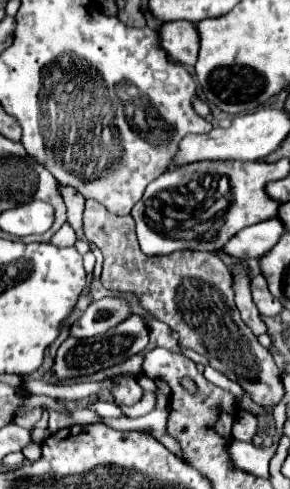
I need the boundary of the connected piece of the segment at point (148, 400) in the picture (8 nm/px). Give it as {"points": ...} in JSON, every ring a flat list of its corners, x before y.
{"points":[[144,391,142,398,133,406,121,405,122,411,129,417,139,417,155,408,156,397,152,392]]}

